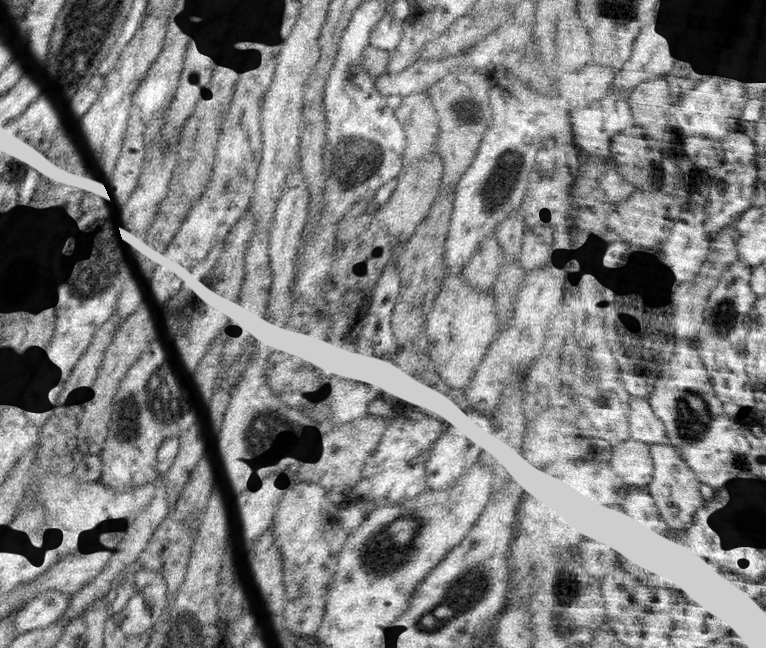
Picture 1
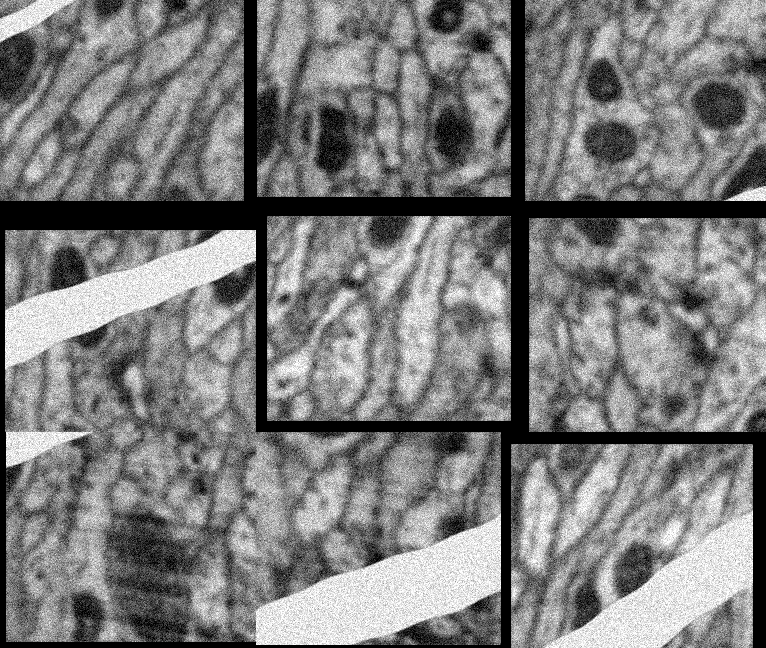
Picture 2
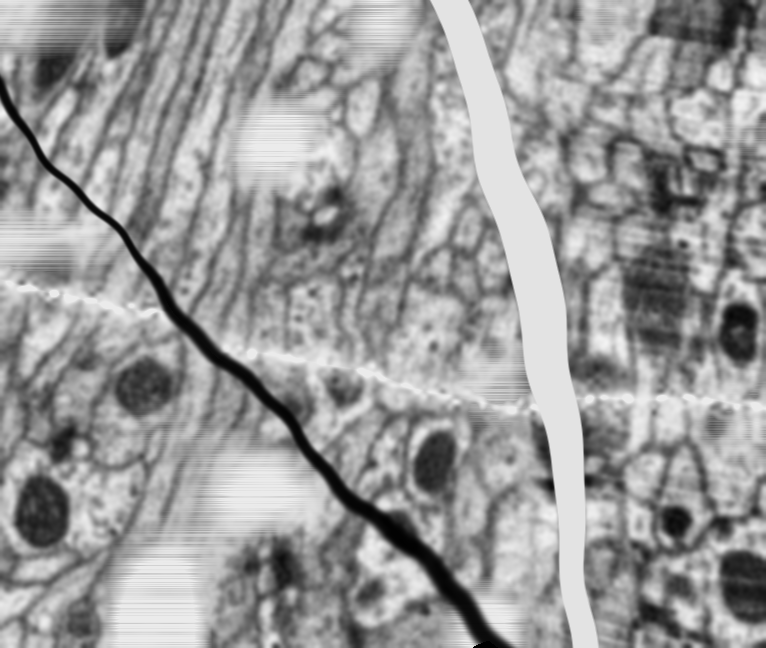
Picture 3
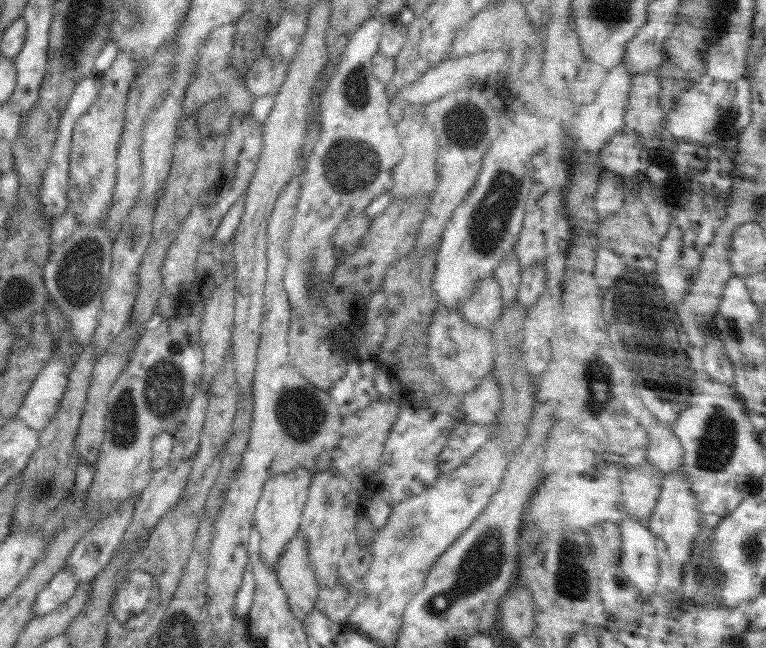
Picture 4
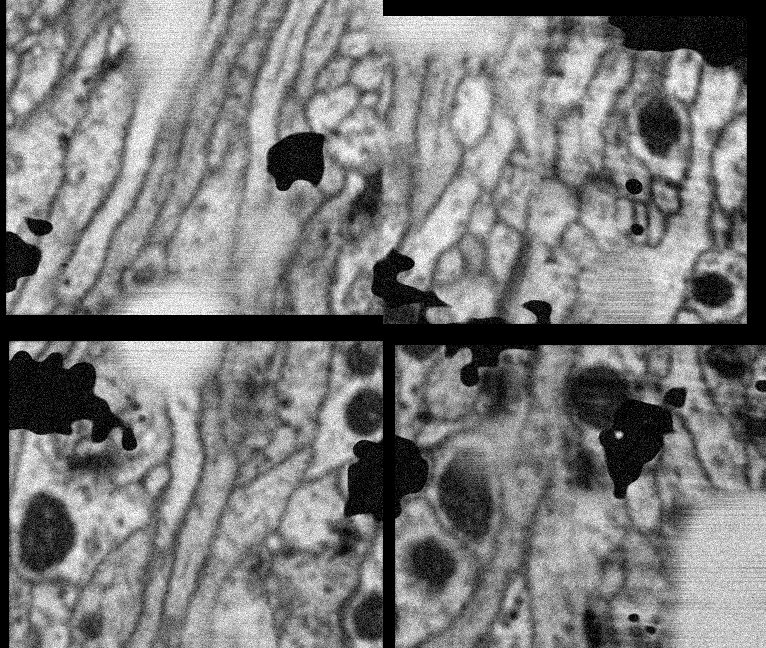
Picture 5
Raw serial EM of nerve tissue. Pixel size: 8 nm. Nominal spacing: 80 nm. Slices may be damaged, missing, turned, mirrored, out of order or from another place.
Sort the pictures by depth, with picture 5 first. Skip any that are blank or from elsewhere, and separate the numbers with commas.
5, 3, 1, 4, 2

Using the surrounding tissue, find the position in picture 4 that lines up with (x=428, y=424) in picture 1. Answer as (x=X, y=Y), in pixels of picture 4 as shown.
(x=435, y=419)

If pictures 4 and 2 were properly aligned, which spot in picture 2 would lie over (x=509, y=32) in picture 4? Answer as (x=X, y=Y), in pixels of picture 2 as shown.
(x=761, y=13)

